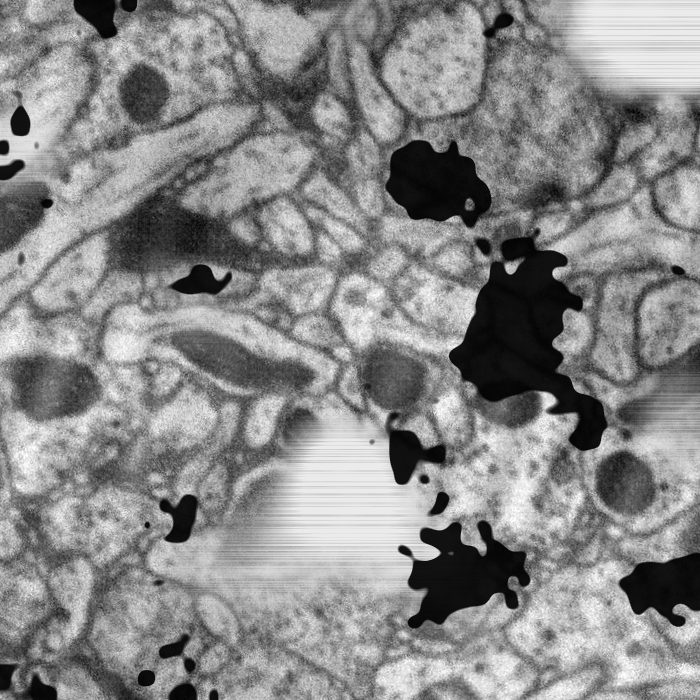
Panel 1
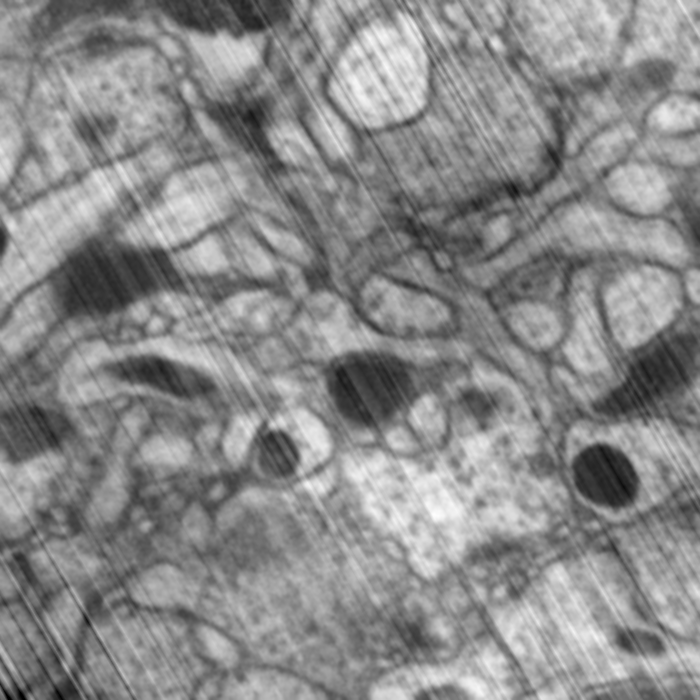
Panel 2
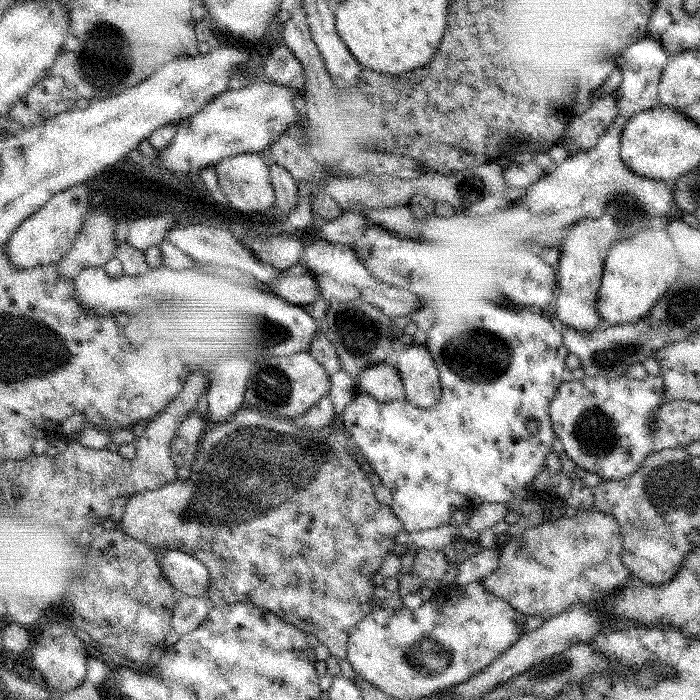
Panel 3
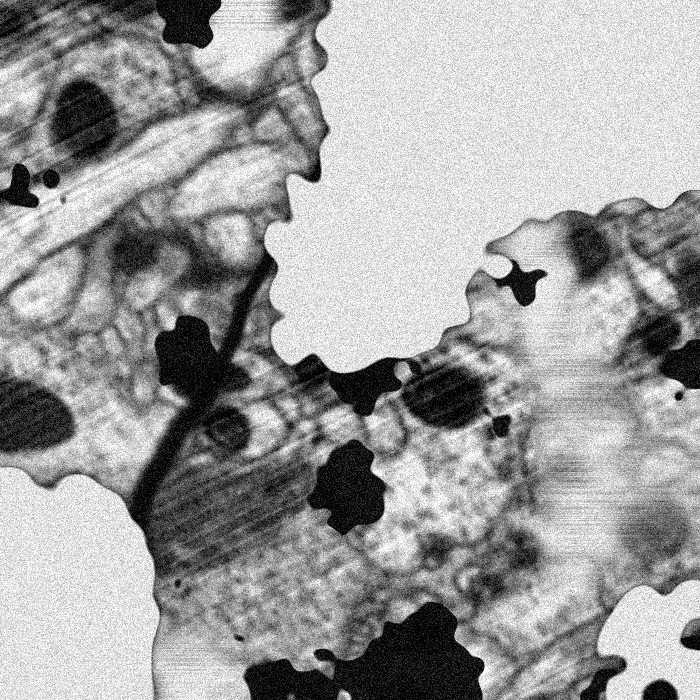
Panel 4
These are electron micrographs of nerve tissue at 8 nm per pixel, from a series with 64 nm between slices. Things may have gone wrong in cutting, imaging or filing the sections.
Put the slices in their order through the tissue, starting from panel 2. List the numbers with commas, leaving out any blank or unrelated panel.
2, 1, 3, 4

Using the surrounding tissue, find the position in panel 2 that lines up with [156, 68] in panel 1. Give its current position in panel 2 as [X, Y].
[102, 102]

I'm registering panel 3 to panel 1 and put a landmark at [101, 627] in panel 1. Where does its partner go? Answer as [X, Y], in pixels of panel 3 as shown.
[73, 588]

